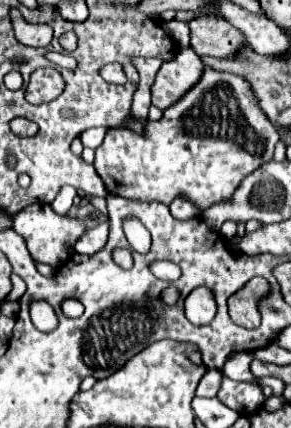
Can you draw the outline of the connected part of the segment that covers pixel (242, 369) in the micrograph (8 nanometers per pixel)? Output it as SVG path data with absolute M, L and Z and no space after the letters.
M240 351L235 352L226 360L224 364L224 374L232 380L240 380L240 382L248 382L248 384L256 384L258 378L254 378L254 374L250 372L250 362L254 359L253 352Z

